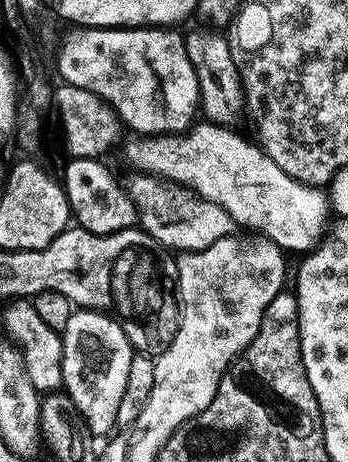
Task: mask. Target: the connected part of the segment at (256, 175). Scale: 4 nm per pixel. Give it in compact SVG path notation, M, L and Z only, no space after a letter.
M196 122L183 134L141 135L125 143L124 156L136 167L140 174L159 178L164 182L187 188L189 192L201 196L203 200L214 202L226 210L226 214L237 225L245 224L266 240L273 240L285 253L300 252L306 254L317 245L321 237L324 222L330 217L328 197L319 187L309 186L290 178L272 159L264 153L259 143L243 140L233 129L211 122Z

